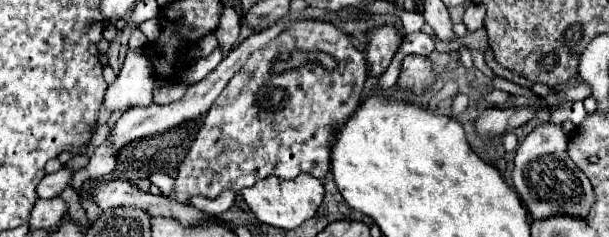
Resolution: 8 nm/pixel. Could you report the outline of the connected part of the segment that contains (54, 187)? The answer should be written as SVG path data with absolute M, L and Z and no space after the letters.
M62 166L54 174L46 174L42 184L38 186L38 196L40 198L56 198L56 196L60 196L60 192L70 183L72 176L74 176L74 172L70 168L66 168L66 166Z

